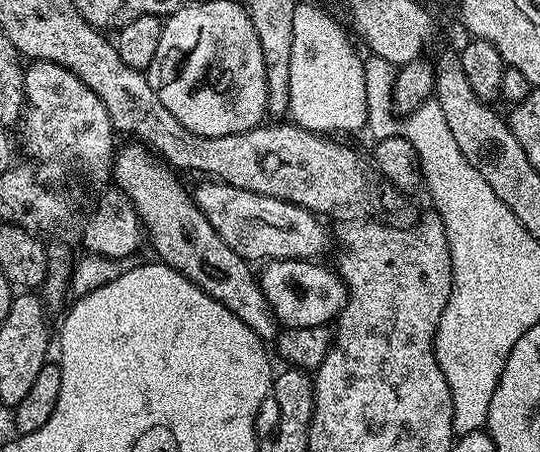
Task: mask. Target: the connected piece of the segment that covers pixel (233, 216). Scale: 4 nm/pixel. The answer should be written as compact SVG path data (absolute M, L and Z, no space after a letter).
M202 181L198 188L193 188L194 203L204 217L220 233L224 245L232 253L240 253L247 261L262 259L309 259L322 257L330 247L330 231L317 214L295 203L289 203L276 197L264 197L248 189L236 189L221 181Z

